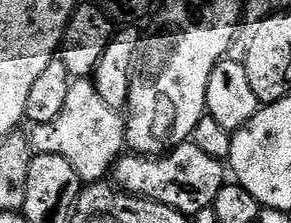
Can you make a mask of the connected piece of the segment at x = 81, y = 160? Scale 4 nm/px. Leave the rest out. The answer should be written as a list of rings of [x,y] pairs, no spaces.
[[[78,78],[71,83],[64,110],[60,110],[58,117],[47,124],[35,124],[29,130],[31,153],[36,156],[56,154],[64,158],[64,162],[69,162],[72,170],[76,170],[83,185],[105,181],[126,148],[125,119],[100,98],[93,81],[88,78]]]

